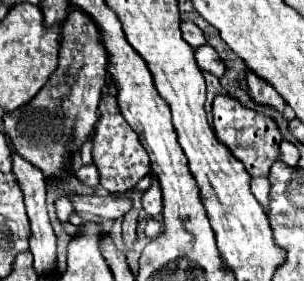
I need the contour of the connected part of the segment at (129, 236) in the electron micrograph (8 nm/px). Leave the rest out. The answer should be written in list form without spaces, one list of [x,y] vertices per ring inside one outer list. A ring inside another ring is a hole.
[[[136,211],[126,213],[122,223],[122,235],[124,235],[126,247],[132,247],[136,243],[136,227],[138,227],[138,213]]]

